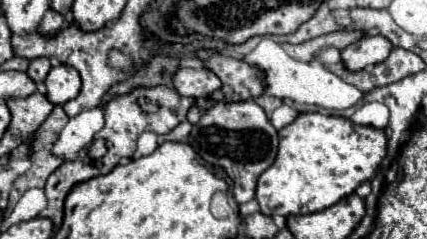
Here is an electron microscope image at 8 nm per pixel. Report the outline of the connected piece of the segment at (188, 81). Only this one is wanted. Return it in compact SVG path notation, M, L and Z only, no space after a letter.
M183 67L175 75L175 87L179 95L199 99L199 97L209 97L213 91L221 89L221 79L209 69L195 71L195 69Z

